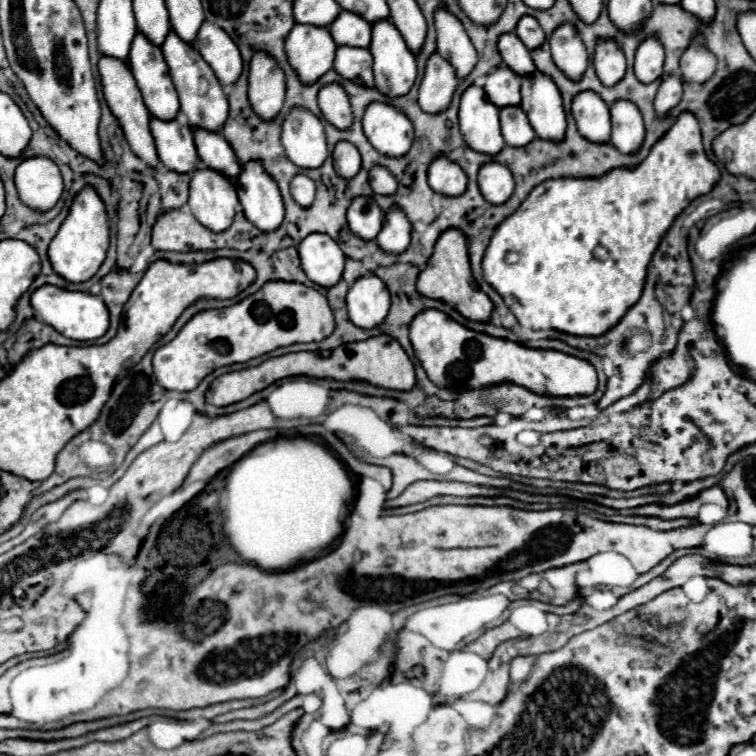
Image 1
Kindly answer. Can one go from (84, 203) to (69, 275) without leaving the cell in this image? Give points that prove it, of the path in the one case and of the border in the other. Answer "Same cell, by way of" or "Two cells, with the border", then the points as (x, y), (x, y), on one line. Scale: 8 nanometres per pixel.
Same cell, by way of (88, 238)

